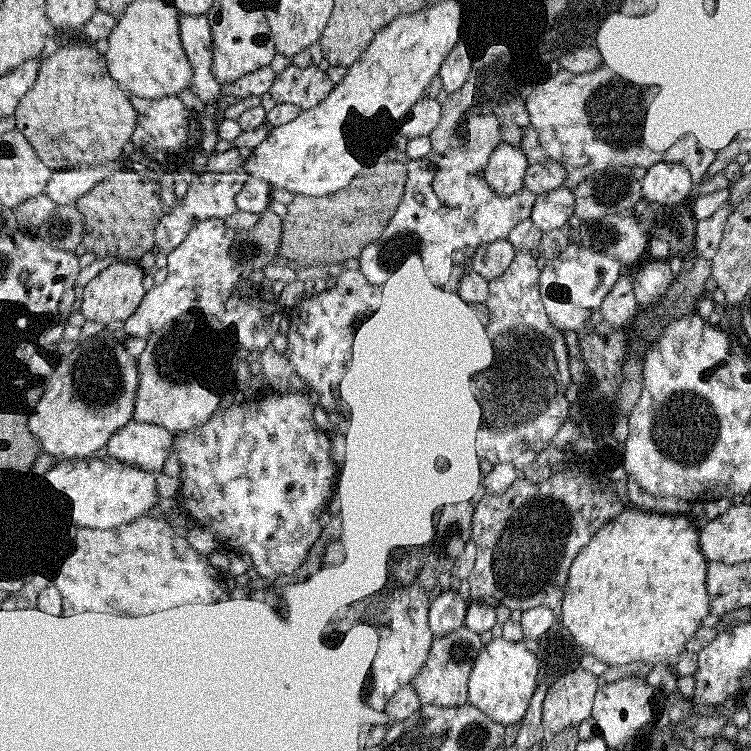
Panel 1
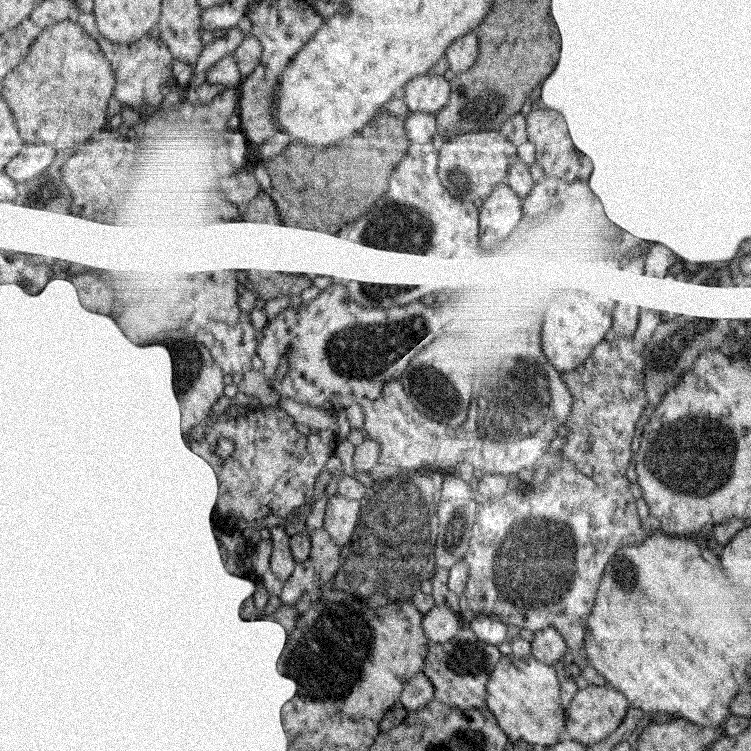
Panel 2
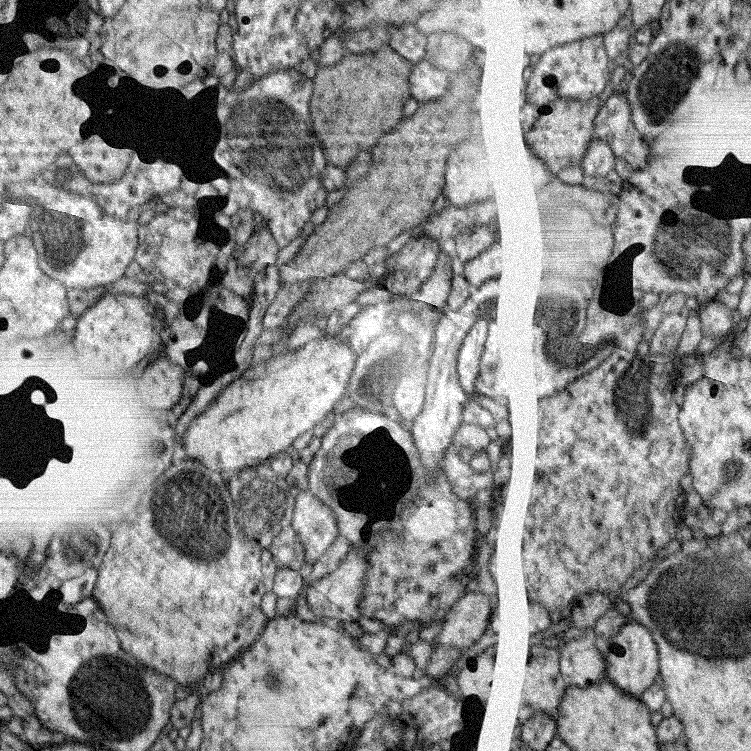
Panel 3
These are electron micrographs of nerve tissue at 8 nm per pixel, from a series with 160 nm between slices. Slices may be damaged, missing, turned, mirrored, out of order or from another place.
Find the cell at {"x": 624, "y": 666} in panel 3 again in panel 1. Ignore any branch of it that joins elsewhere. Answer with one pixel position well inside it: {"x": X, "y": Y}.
{"x": 570, "y": 699}

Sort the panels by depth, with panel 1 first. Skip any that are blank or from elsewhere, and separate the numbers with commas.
1, 2, 3

